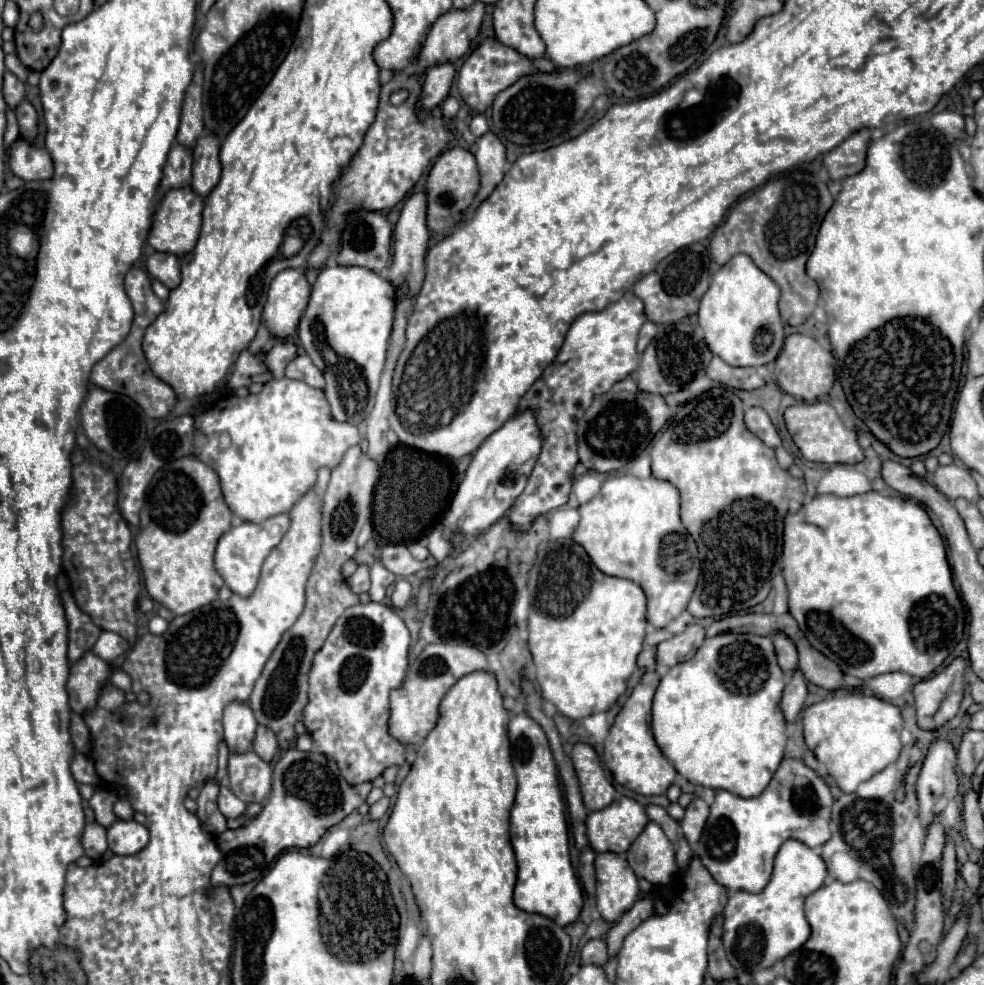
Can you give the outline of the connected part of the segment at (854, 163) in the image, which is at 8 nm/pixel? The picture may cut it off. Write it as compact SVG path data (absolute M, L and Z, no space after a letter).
M859 130L843 144L825 154L823 166L829 170L831 180L843 180L847 176L859 174L865 164L867 144L871 142L871 130Z

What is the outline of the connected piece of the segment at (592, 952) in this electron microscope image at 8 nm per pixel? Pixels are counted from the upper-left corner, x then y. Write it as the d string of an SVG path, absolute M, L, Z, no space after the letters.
M589 940L581 950L581 962L583 964L605 966L607 960L609 960L609 952L607 952L605 940Z

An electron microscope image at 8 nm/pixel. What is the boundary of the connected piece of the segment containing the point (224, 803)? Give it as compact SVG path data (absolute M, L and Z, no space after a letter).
M221 786L219 796L217 796L219 810L225 818L239 818L245 812L245 802L239 800L227 786Z

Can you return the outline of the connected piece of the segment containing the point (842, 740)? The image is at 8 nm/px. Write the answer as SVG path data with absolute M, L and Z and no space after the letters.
M849 694L817 702L805 710L803 726L807 746L813 750L815 758L825 764L827 772L845 794L855 792L861 782L893 764L901 752L901 712L897 706L875 696Z

